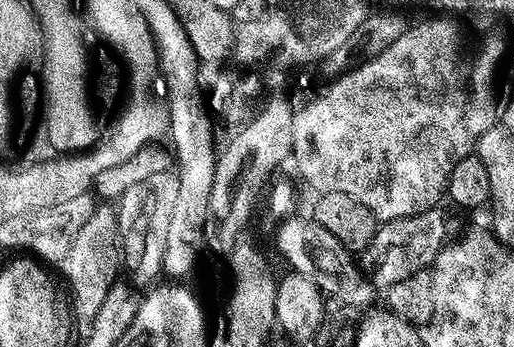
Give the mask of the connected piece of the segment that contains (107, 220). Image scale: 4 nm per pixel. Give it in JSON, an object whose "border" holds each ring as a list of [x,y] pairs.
{"border":[[[99,205],[84,228],[77,233],[76,240],[71,246],[68,268],[65,271],[70,277],[70,290],[74,293],[72,314],[77,321],[79,318],[82,324],[89,324],[96,316],[96,312],[100,312],[100,304],[104,304],[104,296],[108,296],[108,288],[112,288],[119,277],[120,254],[119,251],[118,254],[114,251],[114,245],[117,247],[120,242],[118,218],[106,206],[109,205]]]}

